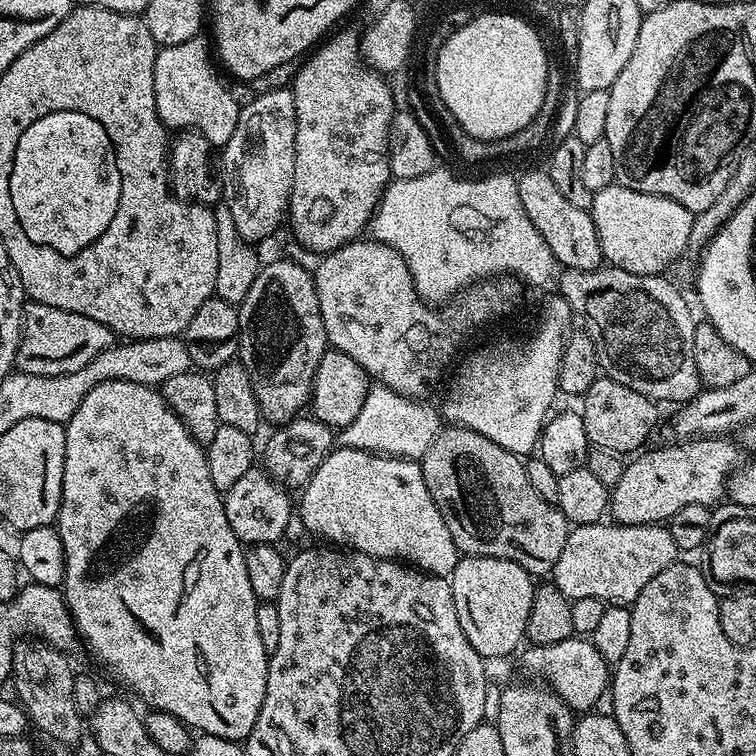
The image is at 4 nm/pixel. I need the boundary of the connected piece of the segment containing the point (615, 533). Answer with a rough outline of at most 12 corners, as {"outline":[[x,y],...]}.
{"outline":[[577,524],[551,583],[631,606],[677,563],[659,524]]}

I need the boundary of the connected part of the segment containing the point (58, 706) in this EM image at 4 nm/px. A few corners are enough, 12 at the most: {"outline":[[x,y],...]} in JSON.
{"outline":[[43,640],[12,649],[11,687],[28,719],[76,744],[69,657]]}

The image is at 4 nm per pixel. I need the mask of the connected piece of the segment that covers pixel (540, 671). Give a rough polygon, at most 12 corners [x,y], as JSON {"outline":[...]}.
{"outline":[[573,634],[525,647],[524,664],[573,713],[609,691],[610,661]]}

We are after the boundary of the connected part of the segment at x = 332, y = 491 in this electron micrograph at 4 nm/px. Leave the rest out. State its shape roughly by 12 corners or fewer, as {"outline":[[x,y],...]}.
{"outline":[[340,446],[298,496],[329,545],[451,577],[417,461]]}

